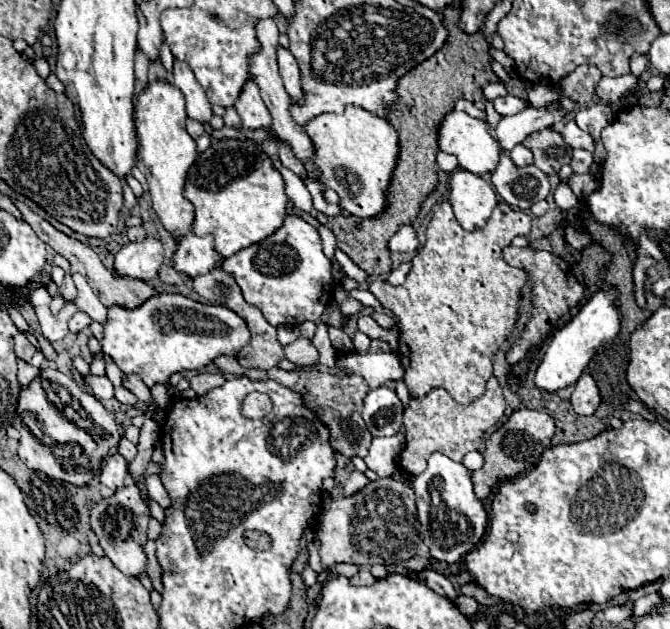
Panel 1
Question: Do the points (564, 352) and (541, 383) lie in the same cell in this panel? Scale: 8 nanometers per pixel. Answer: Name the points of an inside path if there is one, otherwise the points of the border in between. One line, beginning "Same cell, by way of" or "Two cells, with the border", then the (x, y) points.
Same cell, by way of (550, 368)

